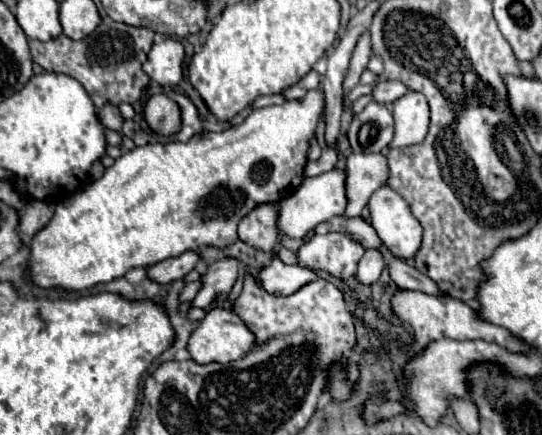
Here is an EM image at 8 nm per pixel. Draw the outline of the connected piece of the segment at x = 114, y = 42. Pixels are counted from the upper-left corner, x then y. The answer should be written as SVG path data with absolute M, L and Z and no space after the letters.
M108 21L100 23L92 35L80 41L74 41L66 35L58 35L52 41L30 39L30 53L44 71L58 71L80 81L94 107L102 109L106 103L134 103L148 87L150 77L142 71L142 63L146 61L146 53L152 47L152 39L154 31L150 29Z

